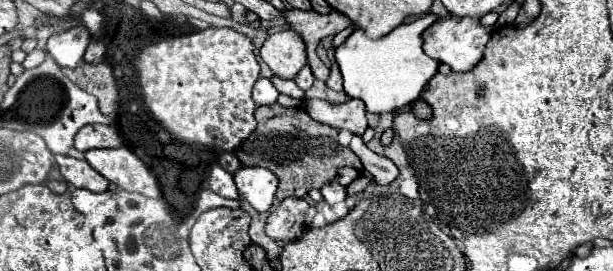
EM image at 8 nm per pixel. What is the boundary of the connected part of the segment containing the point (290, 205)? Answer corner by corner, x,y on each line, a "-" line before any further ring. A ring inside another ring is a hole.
287,198
268,217
268,232
275,241
293,242
311,228
315,214
315,207
305,200

